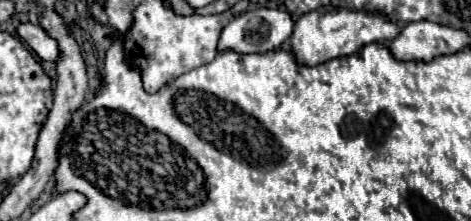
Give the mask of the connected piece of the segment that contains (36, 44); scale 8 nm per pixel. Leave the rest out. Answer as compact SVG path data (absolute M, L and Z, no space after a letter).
M21 23L17 31L43 61L53 61L53 63L59 61L61 57L59 43L43 27L33 25L33 23Z

